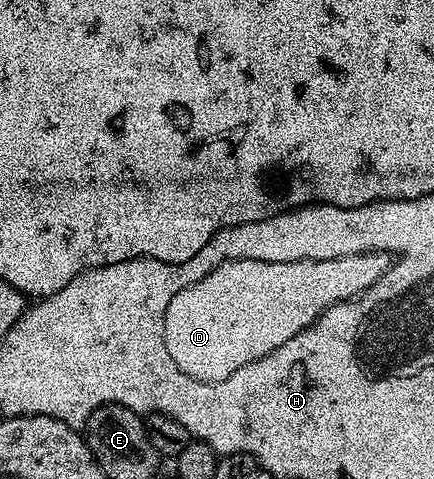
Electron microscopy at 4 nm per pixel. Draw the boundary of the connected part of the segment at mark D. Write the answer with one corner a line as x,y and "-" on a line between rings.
227,260
222,262
206,278
186,286
166,306
164,315
164,341
170,358
178,370
186,373
191,380
201,380
207,384
220,384
230,374
258,362
266,354
278,350
282,342
290,342
300,332
307,332
319,320
323,312
335,304
344,303
359,293
356,288
344,290
332,282
318,282
318,272
314,268
295,268
294,262
258,262
257,260

